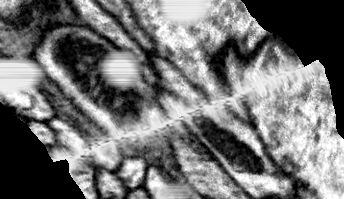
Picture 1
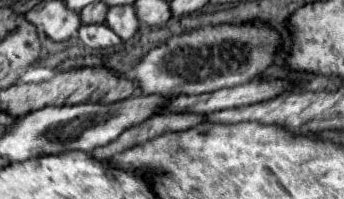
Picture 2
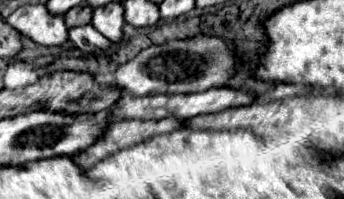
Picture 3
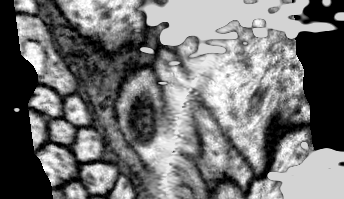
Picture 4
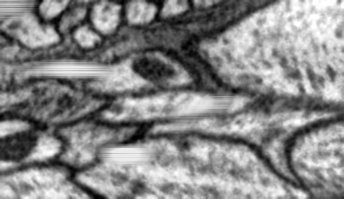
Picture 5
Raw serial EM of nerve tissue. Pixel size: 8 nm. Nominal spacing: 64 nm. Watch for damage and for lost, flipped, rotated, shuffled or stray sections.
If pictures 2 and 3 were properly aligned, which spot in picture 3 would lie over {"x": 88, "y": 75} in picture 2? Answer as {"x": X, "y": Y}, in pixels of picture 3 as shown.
{"x": 82, "y": 76}

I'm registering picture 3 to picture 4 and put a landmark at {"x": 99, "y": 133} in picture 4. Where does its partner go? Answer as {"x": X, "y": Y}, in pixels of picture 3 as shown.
{"x": 148, "y": 25}

